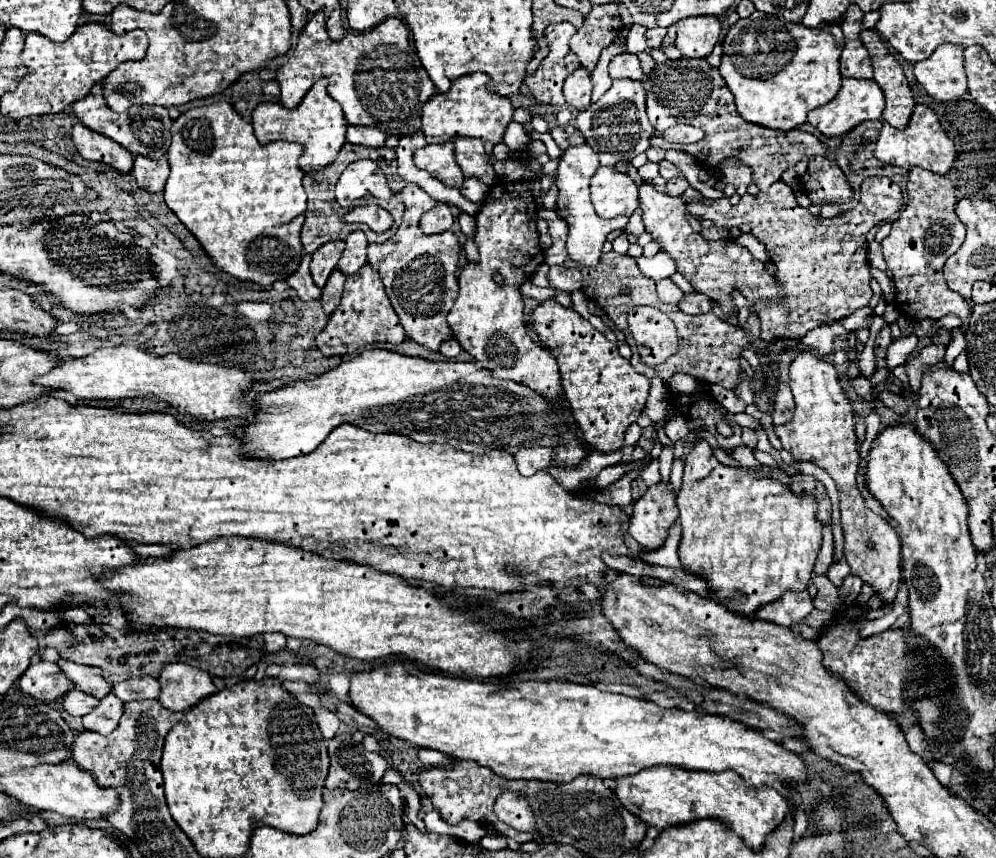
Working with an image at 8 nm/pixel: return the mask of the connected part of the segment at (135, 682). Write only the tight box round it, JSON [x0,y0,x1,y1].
[113,676,159,702]

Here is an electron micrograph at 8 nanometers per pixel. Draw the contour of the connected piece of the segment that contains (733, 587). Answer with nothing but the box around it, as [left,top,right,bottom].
[677,440,821,618]

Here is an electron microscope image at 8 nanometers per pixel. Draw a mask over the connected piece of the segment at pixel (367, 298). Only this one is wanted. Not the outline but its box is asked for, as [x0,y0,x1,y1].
[315,264,405,358]

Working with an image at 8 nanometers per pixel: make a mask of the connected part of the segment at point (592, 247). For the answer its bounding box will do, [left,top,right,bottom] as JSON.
[555,144,629,266]

